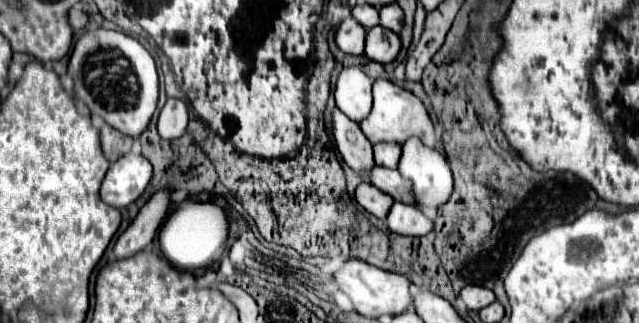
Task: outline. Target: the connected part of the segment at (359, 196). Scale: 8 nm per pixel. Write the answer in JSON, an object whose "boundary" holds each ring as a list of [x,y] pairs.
{"boundary":[[[362,181],[356,187],[356,201],[374,217],[384,219],[388,215],[388,207],[394,203],[394,199],[390,195],[384,195],[380,189],[372,187],[370,183]]]}

